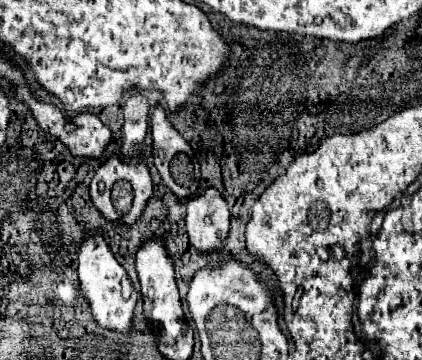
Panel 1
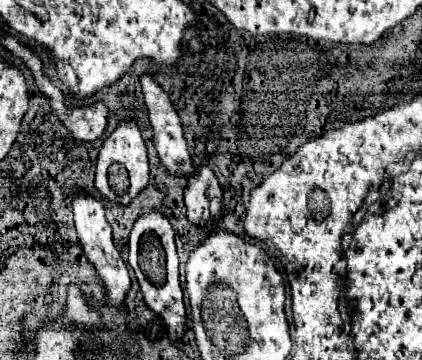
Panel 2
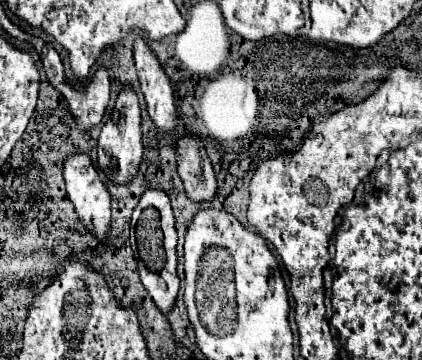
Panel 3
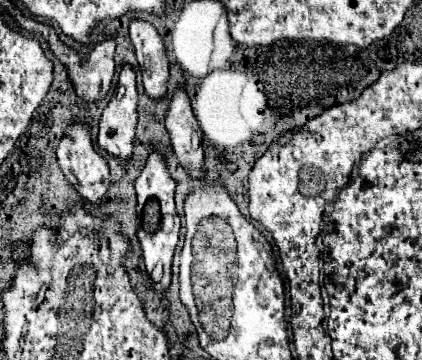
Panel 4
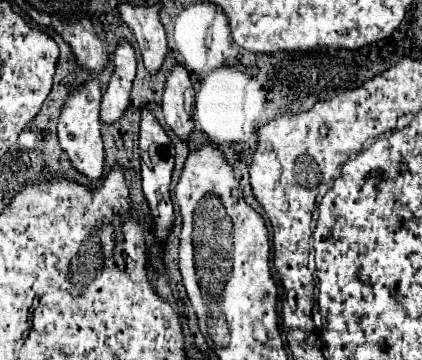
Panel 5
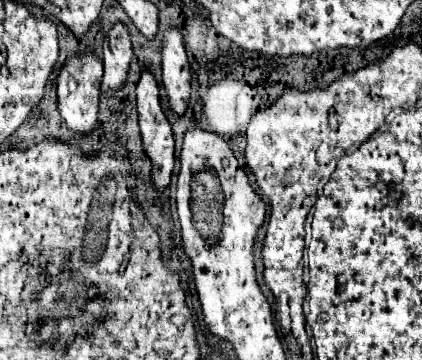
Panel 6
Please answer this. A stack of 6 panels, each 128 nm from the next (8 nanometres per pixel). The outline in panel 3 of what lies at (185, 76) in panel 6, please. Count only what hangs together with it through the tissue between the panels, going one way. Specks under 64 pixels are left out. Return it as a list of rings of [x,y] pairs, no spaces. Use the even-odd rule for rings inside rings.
[[[194,136],[178,140],[178,174],[194,202],[210,202],[216,196],[216,176],[202,142]]]

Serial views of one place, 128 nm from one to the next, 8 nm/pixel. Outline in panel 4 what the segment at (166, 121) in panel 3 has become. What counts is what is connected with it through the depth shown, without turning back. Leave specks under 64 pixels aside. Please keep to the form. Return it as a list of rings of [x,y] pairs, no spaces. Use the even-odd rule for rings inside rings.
[[[132,20],[130,40],[136,50],[136,58],[142,70],[144,90],[152,100],[162,100],[166,96],[168,82],[168,60],[164,54],[164,42],[150,22]]]

